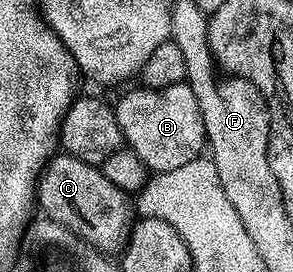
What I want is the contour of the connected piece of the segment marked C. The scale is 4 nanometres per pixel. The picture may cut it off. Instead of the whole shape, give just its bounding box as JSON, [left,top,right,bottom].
[36,151,136,255]

